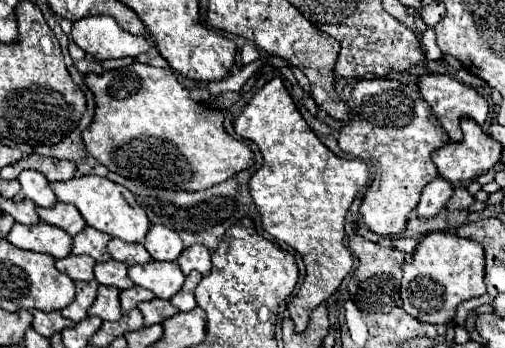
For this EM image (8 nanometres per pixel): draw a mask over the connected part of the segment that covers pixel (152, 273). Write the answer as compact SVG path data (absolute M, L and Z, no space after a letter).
M152 260L148 264L130 266L128 276L136 286L150 290L156 298L164 300L170 300L184 284L184 274L176 262Z

